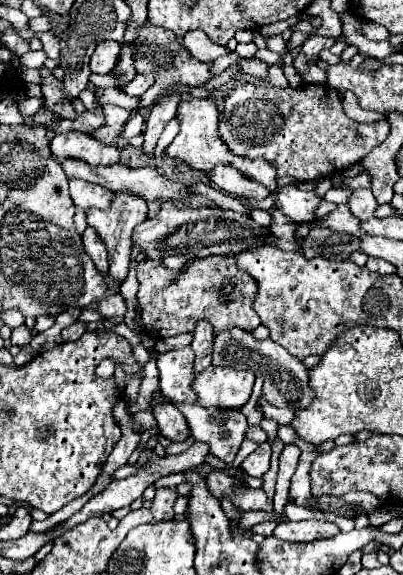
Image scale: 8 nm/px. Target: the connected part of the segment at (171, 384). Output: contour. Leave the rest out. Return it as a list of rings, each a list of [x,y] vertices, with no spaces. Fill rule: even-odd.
[[[171,350],[157,356],[157,368],[161,374],[161,390],[173,404],[195,404],[195,390],[191,390],[193,374],[193,350]]]

